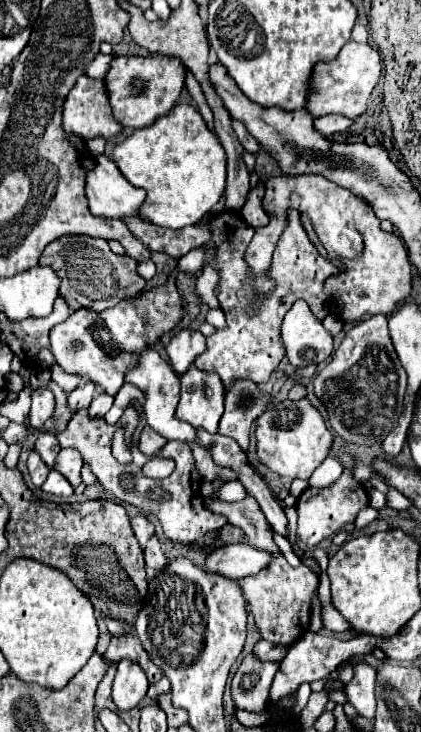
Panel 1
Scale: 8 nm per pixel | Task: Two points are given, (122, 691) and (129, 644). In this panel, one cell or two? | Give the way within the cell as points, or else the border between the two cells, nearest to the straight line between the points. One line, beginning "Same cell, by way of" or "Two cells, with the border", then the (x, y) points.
Two cells, with the border (116, 663), (124, 659), (131, 659), (133, 662), (139, 663), (139, 666), (143, 669), (143, 672), (145, 672), (145, 674), (147, 675), (150, 684)

